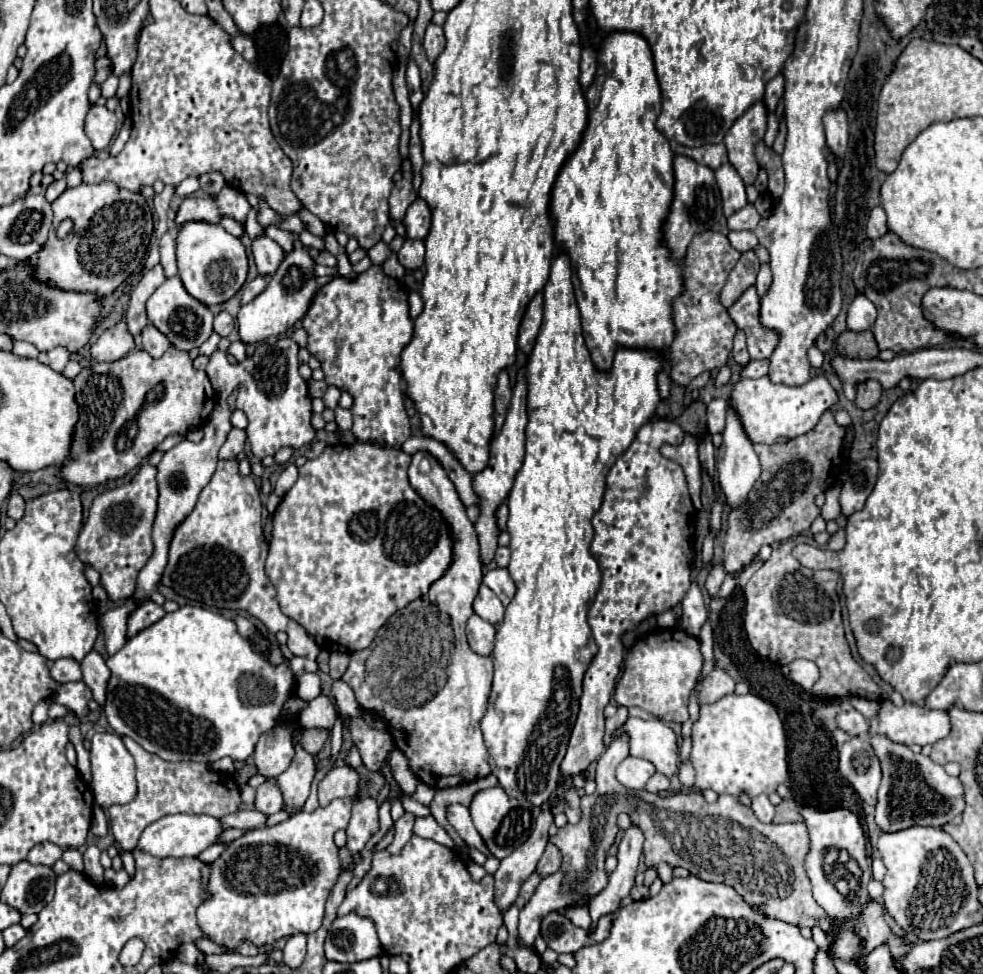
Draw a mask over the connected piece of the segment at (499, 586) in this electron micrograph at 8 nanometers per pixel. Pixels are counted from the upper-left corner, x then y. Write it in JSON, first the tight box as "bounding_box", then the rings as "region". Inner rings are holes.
{"bounding_box":[482,568,516,606],"region":[[[496,568],[496,570],[490,570],[484,580],[482,580],[490,590],[494,590],[494,594],[502,600],[504,606],[510,604],[510,600],[514,598],[516,594],[516,584],[514,580],[510,578],[510,572],[506,568]]]}

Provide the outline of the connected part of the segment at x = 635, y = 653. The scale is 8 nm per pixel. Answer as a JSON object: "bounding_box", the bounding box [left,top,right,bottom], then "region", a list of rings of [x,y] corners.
{"bounding_box":[614,628,704,724],"region":[[[680,628],[658,630],[628,650],[624,672],[616,684],[614,700],[620,706],[640,706],[664,722],[684,724],[688,720],[688,700],[694,684],[700,682],[704,658],[694,636]]]}

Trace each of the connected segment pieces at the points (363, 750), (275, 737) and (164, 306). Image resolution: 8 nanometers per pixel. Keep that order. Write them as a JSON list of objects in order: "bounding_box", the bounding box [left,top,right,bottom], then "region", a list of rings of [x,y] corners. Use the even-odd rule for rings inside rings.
[{"bounding_box":[350,716,392,770],"region":[[[362,716],[352,718],[350,724],[352,740],[362,756],[362,762],[368,770],[380,770],[380,764],[384,762],[386,754],[392,752],[392,738],[388,730],[374,730],[370,728]]]},{"bounding_box":[254,724,294,778],"region":[[[278,724],[260,736],[254,750],[254,764],[258,768],[258,774],[266,778],[276,778],[290,766],[292,756],[294,748],[288,724]]]},{"bounding_box":[146,276,214,350],"region":[[[172,276],[166,278],[164,284],[160,284],[152,296],[146,302],[146,310],[148,310],[148,320],[162,332],[166,334],[166,338],[178,346],[180,350],[192,350],[198,348],[210,334],[212,334],[212,320],[214,314],[210,312],[210,308],[206,304],[202,304],[200,300],[196,300],[194,296],[190,296],[180,280],[180,276]]]}]

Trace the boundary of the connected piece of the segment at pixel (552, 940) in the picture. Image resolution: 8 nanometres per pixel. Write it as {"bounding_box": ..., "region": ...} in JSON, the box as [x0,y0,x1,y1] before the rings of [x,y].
{"bounding_box":[542,912,594,954],"region":[[[552,912],[542,920],[542,938],[546,944],[556,950],[558,954],[562,952],[576,952],[584,946],[594,944],[594,938],[588,936],[582,928],[576,928],[564,914]]]}

